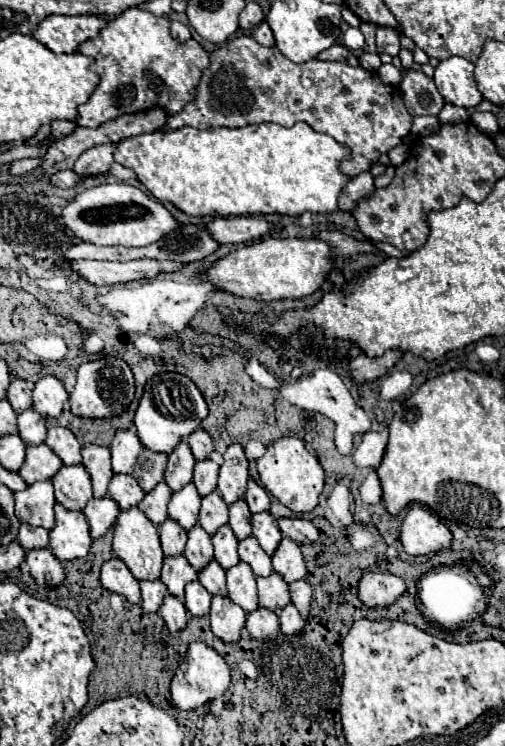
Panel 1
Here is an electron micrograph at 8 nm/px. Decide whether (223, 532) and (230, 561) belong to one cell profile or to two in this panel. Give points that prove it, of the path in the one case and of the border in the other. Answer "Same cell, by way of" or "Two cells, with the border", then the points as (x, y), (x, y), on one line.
Same cell, by way of (229, 535)

